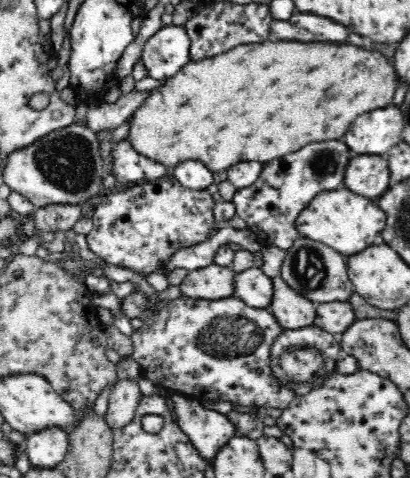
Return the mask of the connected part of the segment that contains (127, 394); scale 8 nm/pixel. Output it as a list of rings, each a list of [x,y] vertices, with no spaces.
[[[128,378],[119,379],[108,397],[105,420],[107,420],[109,428],[114,430],[115,428],[123,429],[123,427],[128,426],[141,398],[142,394],[137,382]]]

